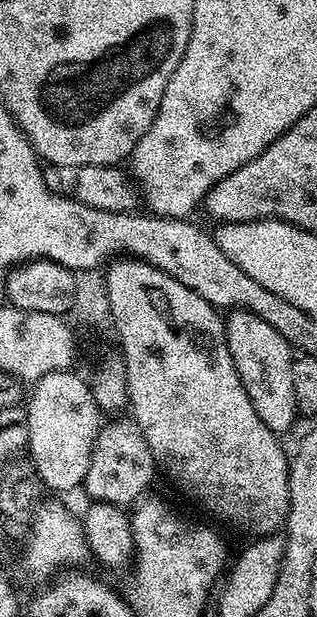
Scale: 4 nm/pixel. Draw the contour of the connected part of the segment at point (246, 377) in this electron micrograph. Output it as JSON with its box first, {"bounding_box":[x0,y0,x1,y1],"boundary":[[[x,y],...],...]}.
{"bounding_box":[224,309,299,432],"boundary":[[[231,309],[224,318],[226,339],[232,352],[232,360],[236,364],[236,372],[244,384],[244,392],[248,392],[248,400],[252,400],[252,408],[256,408],[256,416],[268,424],[275,432],[283,432],[299,417],[296,404],[296,392],[292,392],[292,364],[296,357],[295,351],[260,316],[247,310]]]}

